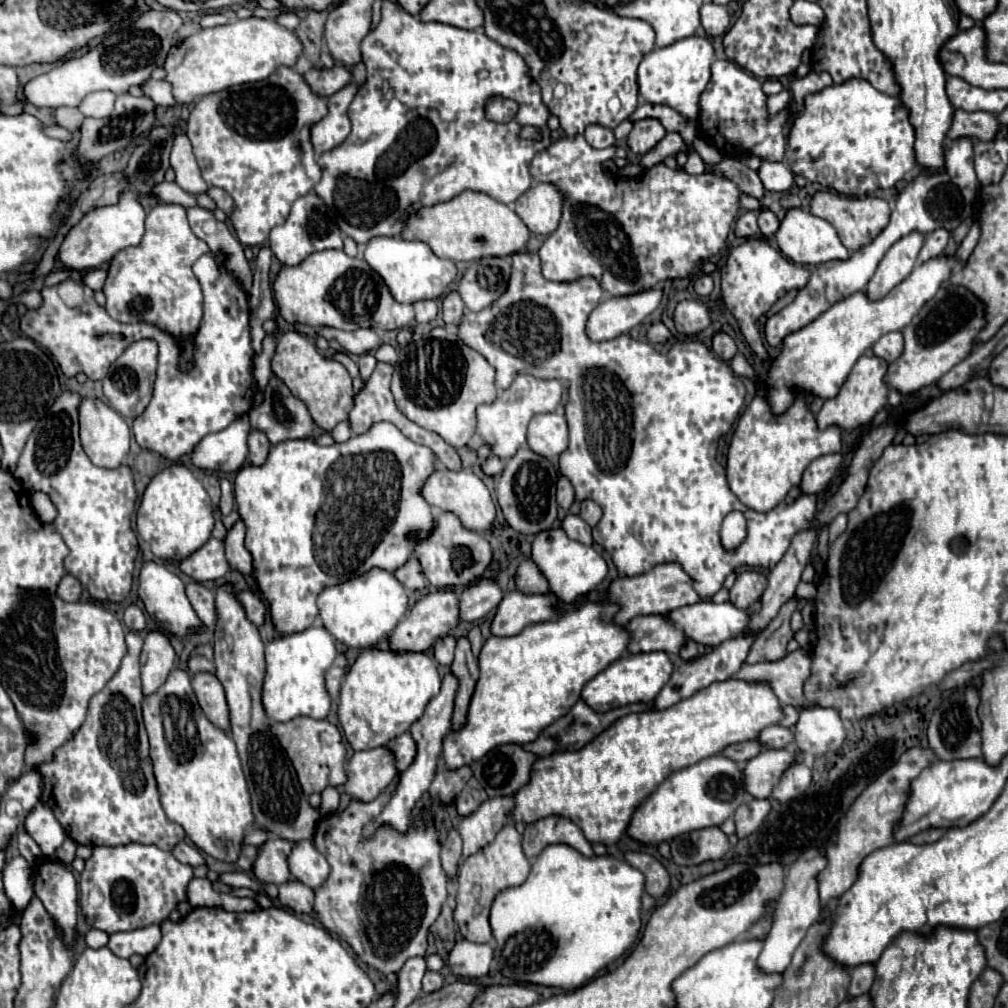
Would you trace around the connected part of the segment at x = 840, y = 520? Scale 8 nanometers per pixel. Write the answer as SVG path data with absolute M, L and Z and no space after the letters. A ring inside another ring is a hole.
M839 514L829 526L829 545L837 539L837 537L845 531L847 527L847 514Z

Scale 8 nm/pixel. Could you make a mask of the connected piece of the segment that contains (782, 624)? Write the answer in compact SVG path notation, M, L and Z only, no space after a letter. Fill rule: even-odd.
M797 597L789 599L787 603L781 605L777 617L763 629L763 633L753 641L747 663L761 663L761 661L777 661L787 655L787 643L793 637L793 631L789 627L791 615L797 609Z

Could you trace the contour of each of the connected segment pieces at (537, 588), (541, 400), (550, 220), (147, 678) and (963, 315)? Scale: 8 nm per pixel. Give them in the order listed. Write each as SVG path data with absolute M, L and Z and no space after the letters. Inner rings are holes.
M527 559L517 569L517 589L523 593L545 593L547 591L547 579L535 565L535 561Z
M519 375L513 385L499 393L499 397L493 403L477 407L477 433L483 439L485 445L491 447L491 451L499 459L509 459L517 453L519 447L525 445L525 433L527 423L537 413L551 413L557 409L561 401L563 385L559 381L545 381L537 379L533 375Z
M535 183L515 201L513 211L523 219L531 233L551 235L561 219L563 195L551 183Z
M149 631L145 635L145 643L141 649L141 679L143 679L143 693L155 693L175 667L175 649L171 641L161 631Z
M947 285L937 291L937 295L923 305L923 309L913 317L913 321L903 329L905 351L889 365L885 381L903 395L913 393L925 385L937 383L949 369L961 363L975 347L977 333L985 327L985 303L977 299L963 285Z

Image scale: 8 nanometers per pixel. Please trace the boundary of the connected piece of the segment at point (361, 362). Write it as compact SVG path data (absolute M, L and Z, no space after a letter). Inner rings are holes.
M365 353L365 355L361 355L361 357L357 359L357 365L359 365L359 369L361 369L361 379L367 381L369 375L373 373L375 365L377 365L377 359L373 357L373 353Z

